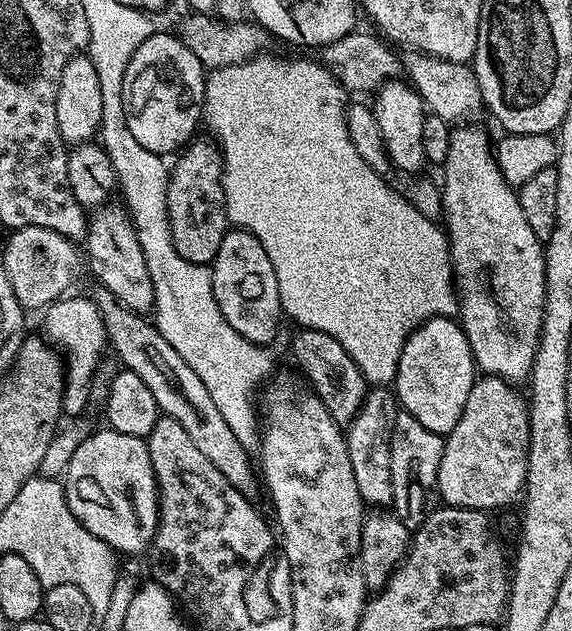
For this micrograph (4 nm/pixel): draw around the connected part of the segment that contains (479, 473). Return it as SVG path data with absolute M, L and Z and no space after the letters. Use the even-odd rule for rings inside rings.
M482 375L474 379L471 394L467 394L467 406L463 406L463 414L459 422L455 422L455 430L444 437L445 449L439 462L437 495L448 507L494 510L522 495L529 453L529 401L513 388L516 387L510 381L498 376Z

